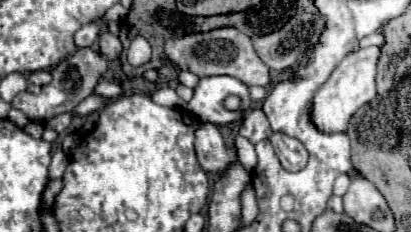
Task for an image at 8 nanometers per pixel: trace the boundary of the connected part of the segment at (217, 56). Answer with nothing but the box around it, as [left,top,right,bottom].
[165,28,271,86]

